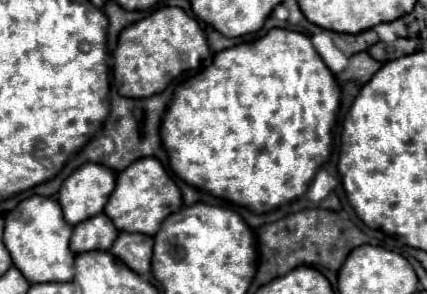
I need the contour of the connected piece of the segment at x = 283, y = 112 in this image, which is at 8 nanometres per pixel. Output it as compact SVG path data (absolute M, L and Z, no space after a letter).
M271 29L265 37L249 41L249 43L239 43L235 47L223 49L219 53L215 53L213 63L197 73L195 77L191 77L189 81L185 81L183 85L179 85L175 89L173 101L169 105L161 125L161 139L163 139L163 147L169 153L169 165L175 171L177 177L181 177L185 183L189 183L191 187L197 187L201 191L209 191L215 197L221 197L225 201L237 203L241 207L251 209L253 213L267 213L271 209L277 209L297 197L301 197L307 191L307 185L311 183L311 179L315 177L317 169L325 163L325 159L329 157L329 145L332 145L331 130L336 123L336 113L339 108L339 85L335 81L335 75L329 71L329 67L323 63L323 59L317 55L311 39L299 31L289 31L289 29Z

